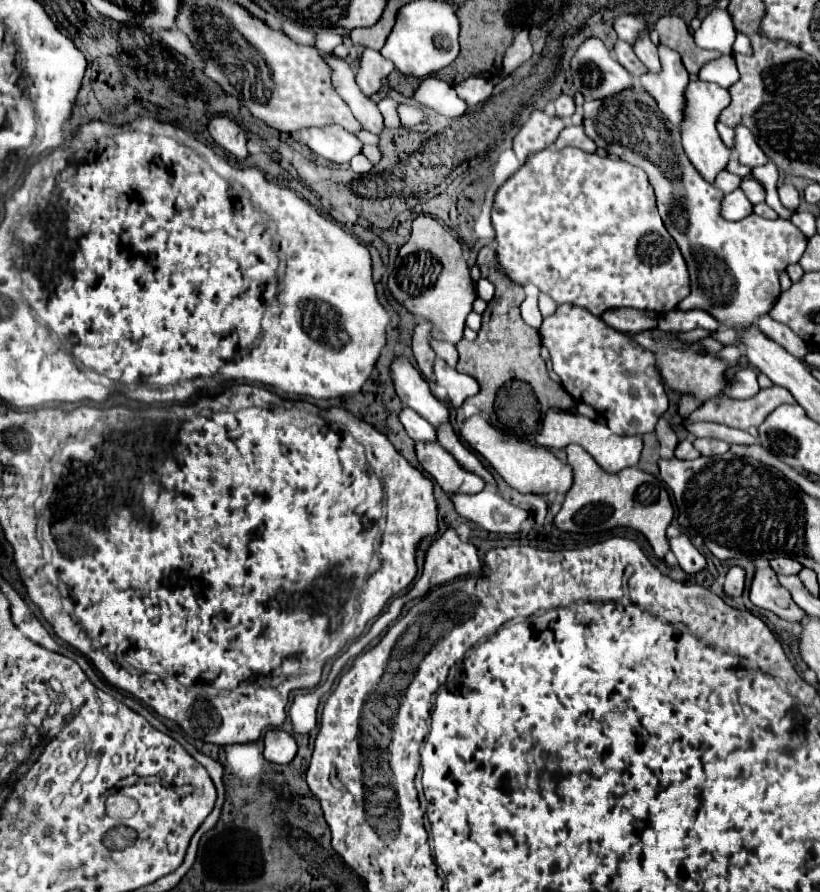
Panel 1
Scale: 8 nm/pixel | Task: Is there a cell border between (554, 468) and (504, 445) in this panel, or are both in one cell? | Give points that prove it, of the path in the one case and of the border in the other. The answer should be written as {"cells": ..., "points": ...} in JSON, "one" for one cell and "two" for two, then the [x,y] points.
{"cells":"one","points":[[531,457]]}

